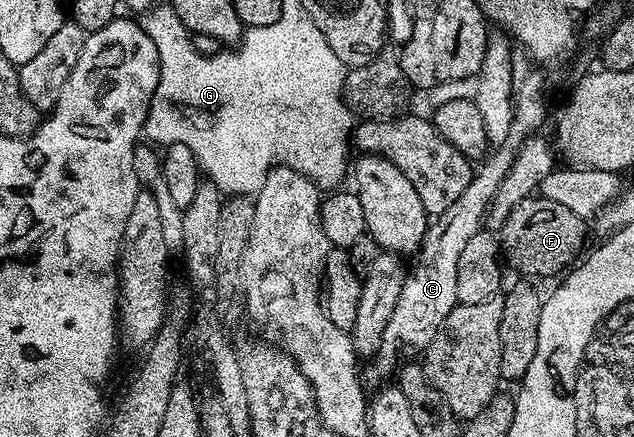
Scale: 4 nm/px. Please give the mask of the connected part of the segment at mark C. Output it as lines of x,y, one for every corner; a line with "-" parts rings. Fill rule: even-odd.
539,71
527,74
516,86
513,95
514,117
512,126
505,139
496,146
483,160
483,164
474,170
469,187
465,187
460,198
448,210
436,214
428,224
422,243
414,256
413,267
406,272
401,289
401,296
386,324
383,340
370,360
367,369
369,378
377,381
386,380
390,372
394,372
401,347
425,349
434,335
440,330
441,324
455,305
457,297
457,260
462,249
469,243
473,235
482,230
481,221
486,218
491,201
495,198
501,183
507,178
512,163
515,162
519,149
530,136
534,136
545,121
547,115
547,79

